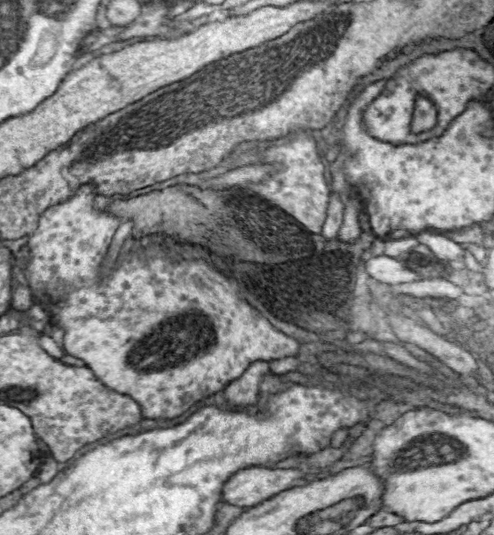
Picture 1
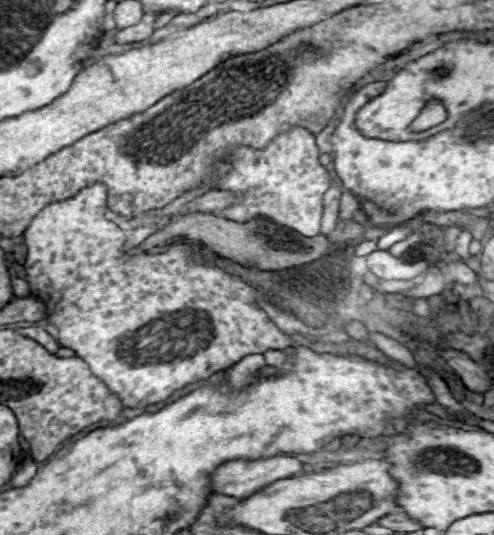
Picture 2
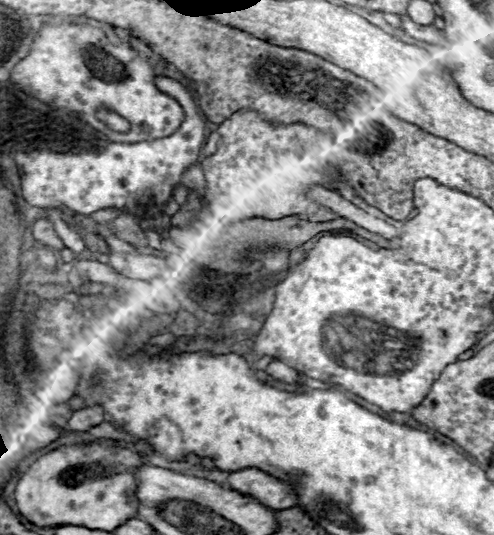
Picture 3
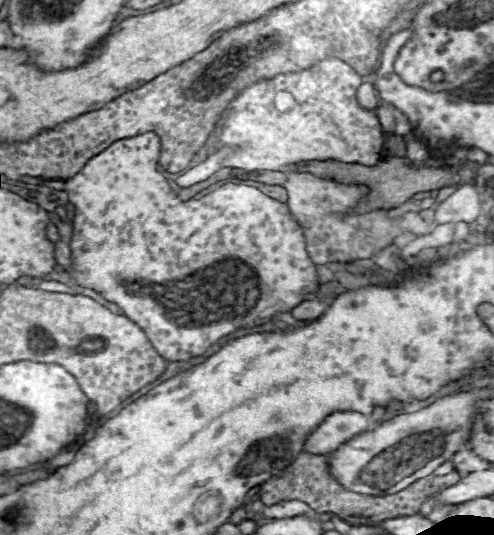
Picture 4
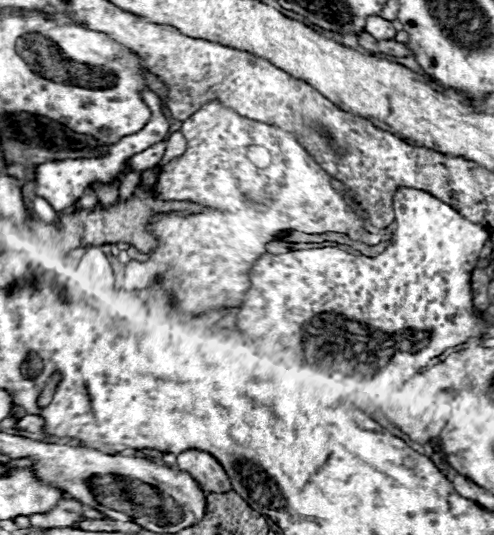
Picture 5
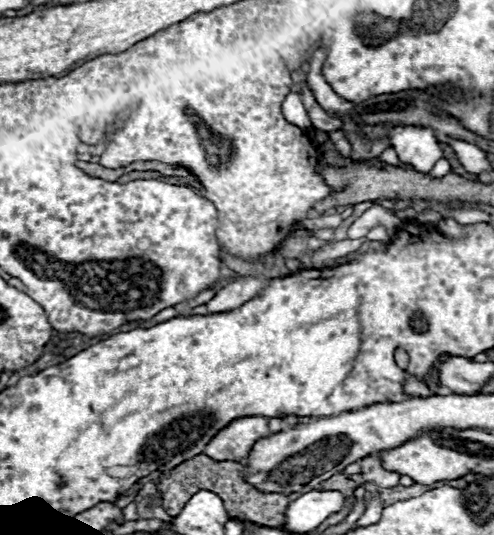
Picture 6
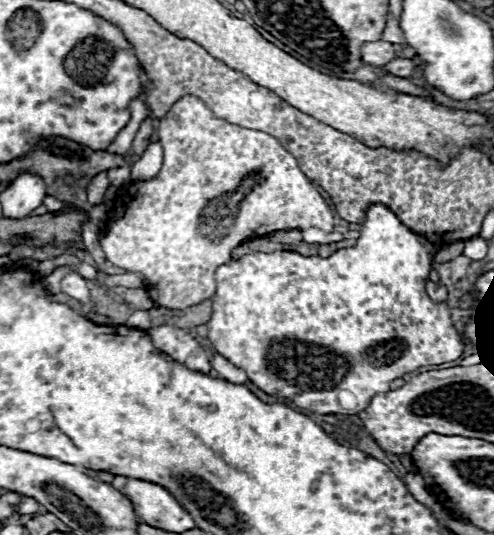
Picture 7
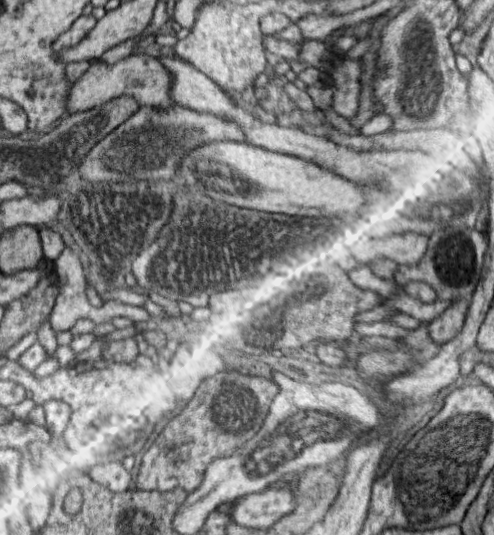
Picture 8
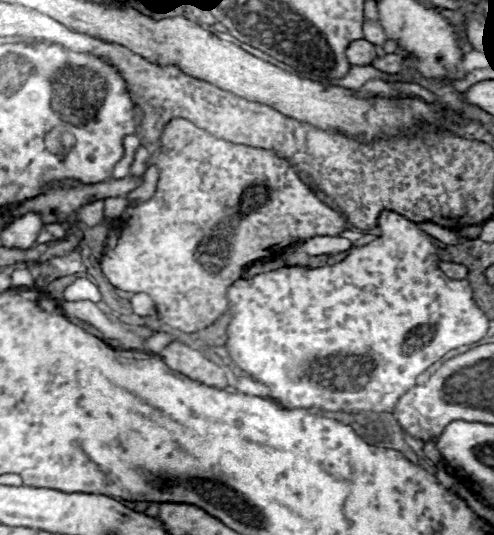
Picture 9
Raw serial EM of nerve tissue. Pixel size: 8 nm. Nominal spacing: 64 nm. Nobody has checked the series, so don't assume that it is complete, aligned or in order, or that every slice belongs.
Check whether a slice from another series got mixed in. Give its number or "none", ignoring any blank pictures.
8

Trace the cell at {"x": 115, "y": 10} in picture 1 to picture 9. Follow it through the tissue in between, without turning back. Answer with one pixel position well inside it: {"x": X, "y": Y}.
{"x": 361, "y": 53}

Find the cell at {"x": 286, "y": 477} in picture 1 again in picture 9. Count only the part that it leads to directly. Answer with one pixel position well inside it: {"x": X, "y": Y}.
{"x": 185, "y": 523}

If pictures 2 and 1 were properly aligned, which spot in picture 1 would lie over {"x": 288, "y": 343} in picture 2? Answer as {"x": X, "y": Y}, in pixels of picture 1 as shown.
{"x": 288, "y": 346}

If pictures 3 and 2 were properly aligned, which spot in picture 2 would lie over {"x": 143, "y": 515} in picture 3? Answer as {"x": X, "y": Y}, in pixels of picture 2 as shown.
{"x": 401, "y": 504}

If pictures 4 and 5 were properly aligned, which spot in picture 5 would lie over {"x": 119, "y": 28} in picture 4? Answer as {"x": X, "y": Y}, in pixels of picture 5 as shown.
{"x": 412, "y": 76}

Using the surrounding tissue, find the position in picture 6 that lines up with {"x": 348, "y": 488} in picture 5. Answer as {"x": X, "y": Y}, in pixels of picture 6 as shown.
{"x": 67, "y": 433}

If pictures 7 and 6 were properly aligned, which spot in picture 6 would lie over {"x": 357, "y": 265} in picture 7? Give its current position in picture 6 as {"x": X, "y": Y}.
{"x": 70, "y": 182}

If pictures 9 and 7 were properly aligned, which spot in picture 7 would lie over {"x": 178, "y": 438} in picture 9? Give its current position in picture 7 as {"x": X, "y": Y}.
{"x": 151, "y": 418}

